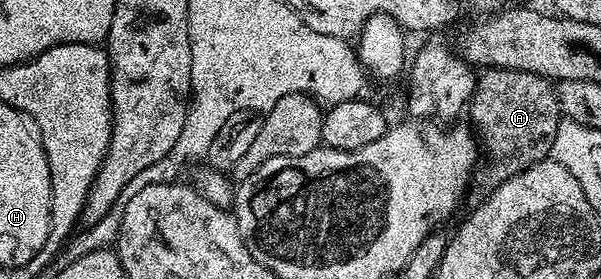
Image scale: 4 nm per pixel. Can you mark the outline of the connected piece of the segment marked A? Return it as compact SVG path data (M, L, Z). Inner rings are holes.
M491 67L477 75L477 87L469 100L467 115L473 118L472 126L479 136L484 158L485 155L489 158L489 163L482 162L474 170L467 192L468 202L473 205L484 203L495 188L511 177L550 158L555 129L559 129L563 118L557 92L550 80L530 71L502 67Z

